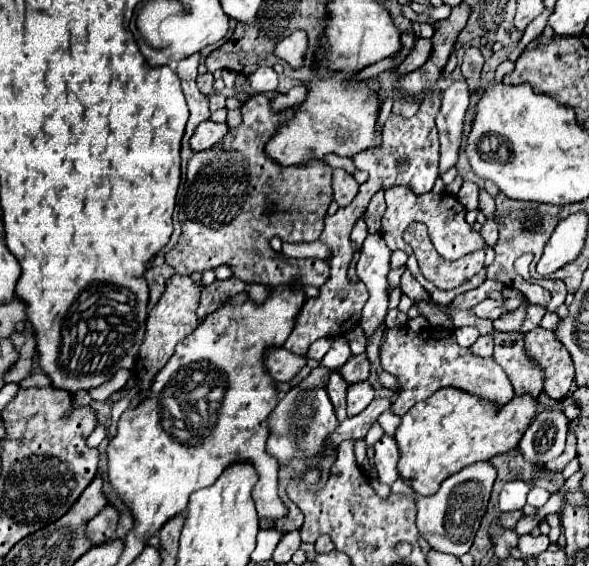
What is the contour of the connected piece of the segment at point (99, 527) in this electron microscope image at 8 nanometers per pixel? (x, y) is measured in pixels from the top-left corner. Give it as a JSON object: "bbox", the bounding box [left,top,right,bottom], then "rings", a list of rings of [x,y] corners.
{"bbox":[88,506,120,544],"rings":[[[106,506],[98,516],[94,516],[88,522],[88,538],[94,544],[102,544],[102,542],[114,538],[118,522],[120,522],[118,510],[114,506]]]}

